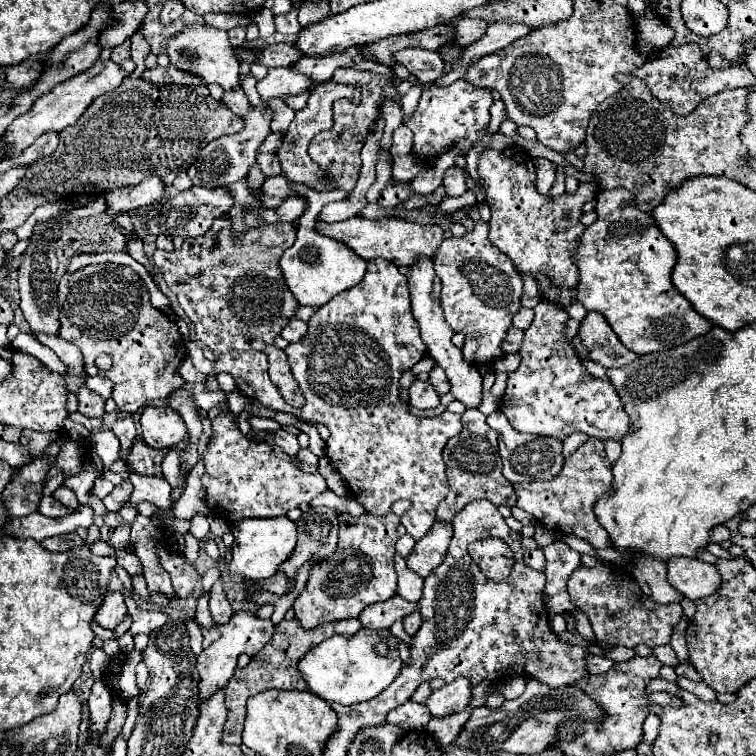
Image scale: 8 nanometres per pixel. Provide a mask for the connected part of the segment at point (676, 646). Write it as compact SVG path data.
M681 618L678 624L675 626L673 634L671 636L671 647L675 650L676 655L680 663L689 664L689 652L686 647L685 631L688 625L688 621L685 618Z

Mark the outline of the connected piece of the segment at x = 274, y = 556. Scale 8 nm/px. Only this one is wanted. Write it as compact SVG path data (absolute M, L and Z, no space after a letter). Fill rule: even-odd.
M287 516L281 518L247 518L233 524L231 532L235 532L233 558L229 562L229 572L237 572L245 578L261 580L277 574L277 568L293 554L297 544L297 528Z

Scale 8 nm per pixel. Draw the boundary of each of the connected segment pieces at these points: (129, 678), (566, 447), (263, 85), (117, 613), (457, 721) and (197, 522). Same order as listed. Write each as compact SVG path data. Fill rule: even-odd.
M133 650L133 652L127 656L127 660L125 660L125 664L123 664L123 668L121 668L121 676L119 676L119 680L117 680L115 688L113 688L113 696L115 696L121 704L129 704L131 700L135 700L135 698L141 694L141 688L137 686L137 678L135 678L135 666L137 666L137 662L141 662L141 660L143 660L141 652Z
M573 432L573 434L569 434L565 440L563 440L563 456L565 458L569 458L569 454L573 454L581 444L585 444L585 440L589 440L589 436L585 436L585 434L581 434L581 432Z
M271 68L263 80L257 82L257 92L263 100L269 98L285 98L289 94L297 94L309 90L313 80L305 74L295 72L293 68Z
M109 592L103 606L99 608L99 612L95 614L95 622L101 626L101 628L107 628L107 630L113 630L119 626L119 622L127 616L127 606L125 606L125 600L119 592Z
M473 706L465 708L463 712L457 712L453 716L445 716L445 718L431 718L427 724L427 730L433 734L433 738L441 744L441 746L449 746L453 744L453 740L457 740L457 732L461 732L461 728L465 726L465 722L471 716Z
M197 514L197 516L191 520L189 532L191 532L197 540L203 540L203 538L209 534L209 522L207 522L207 516Z

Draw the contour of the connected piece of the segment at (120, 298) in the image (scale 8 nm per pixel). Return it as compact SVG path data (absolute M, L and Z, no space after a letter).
M93 264L65 274L57 290L61 338L79 346L85 358L87 376L101 374L95 368L97 354L111 354L113 368L105 372L115 382L113 400L121 412L135 414L153 400L167 398L173 388L183 386L177 374L185 358L185 342L175 322L149 302L149 292L131 268L117 264Z

